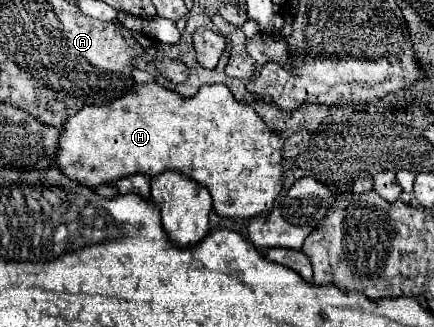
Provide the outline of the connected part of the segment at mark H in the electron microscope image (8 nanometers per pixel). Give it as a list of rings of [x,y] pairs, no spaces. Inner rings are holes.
[[[145,82],[135,84],[133,90],[105,106],[87,104],[77,114],[69,116],[61,128],[55,166],[67,178],[91,190],[133,174],[147,174],[155,178],[165,170],[175,170],[211,192],[213,208],[219,216],[241,220],[267,212],[281,192],[281,148],[281,138],[263,124],[251,106],[239,104],[225,84],[205,84],[195,96],[183,98],[155,82]]]

